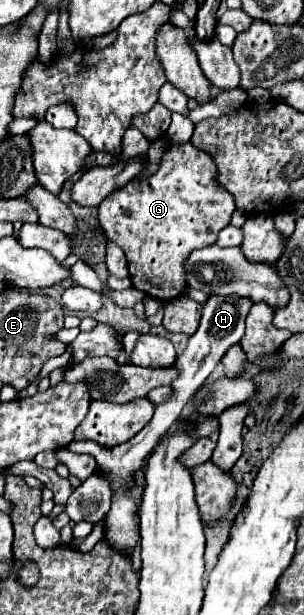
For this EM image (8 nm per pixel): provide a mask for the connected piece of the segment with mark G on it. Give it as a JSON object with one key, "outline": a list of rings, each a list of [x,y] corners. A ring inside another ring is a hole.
{"outline":[[[171,143],[157,171],[145,179],[147,155],[141,161],[141,175],[133,177],[127,187],[109,193],[99,205],[99,223],[107,239],[125,251],[133,287],[159,301],[169,301],[179,297],[187,287],[183,263],[189,251],[215,243],[217,233],[229,225],[235,203],[217,183],[213,157],[193,147],[193,143]]]}

